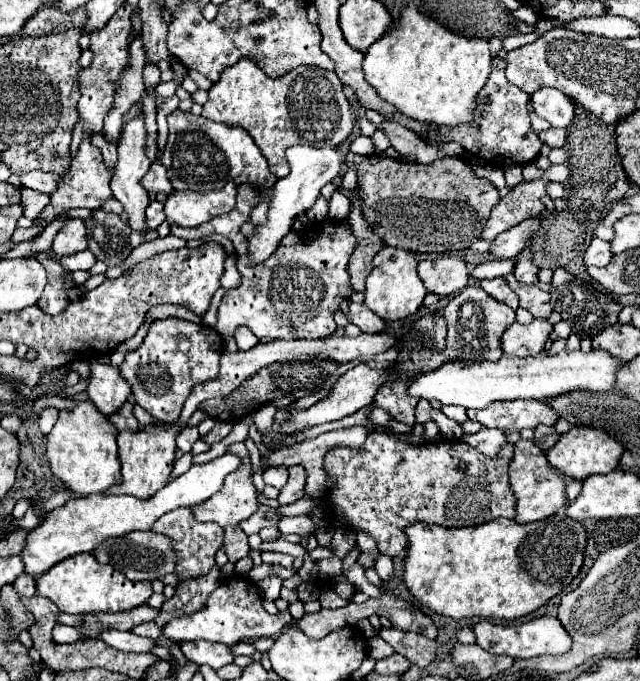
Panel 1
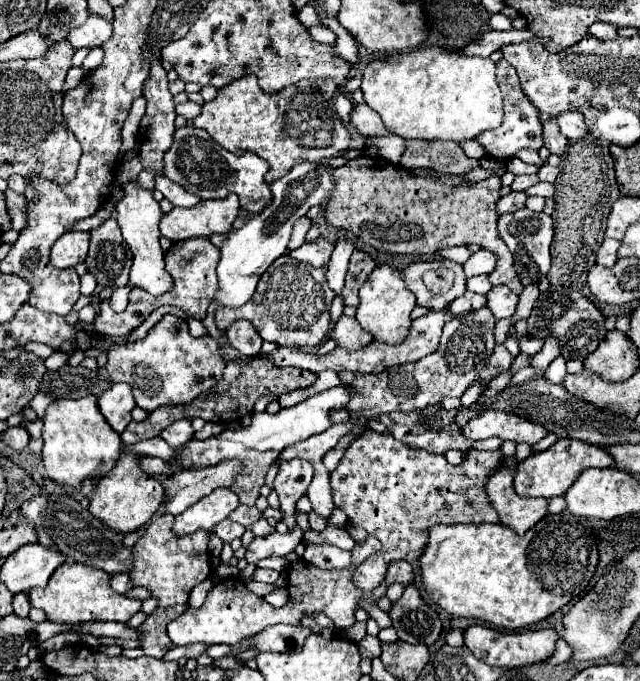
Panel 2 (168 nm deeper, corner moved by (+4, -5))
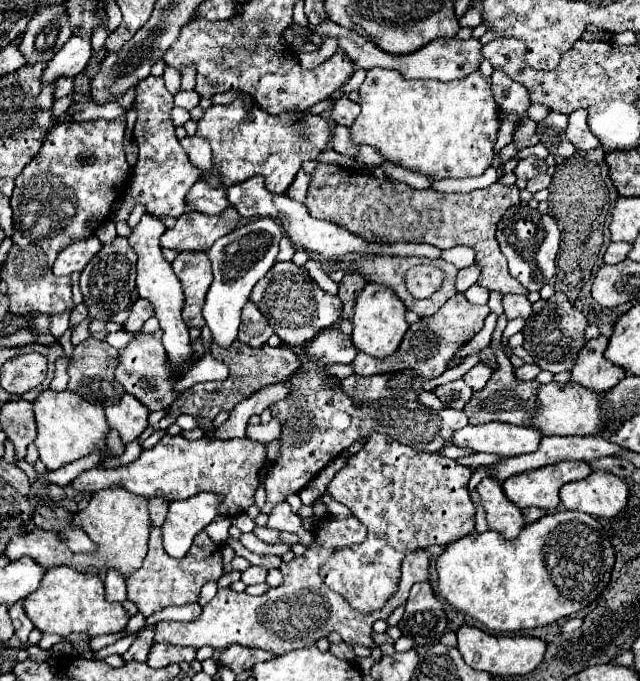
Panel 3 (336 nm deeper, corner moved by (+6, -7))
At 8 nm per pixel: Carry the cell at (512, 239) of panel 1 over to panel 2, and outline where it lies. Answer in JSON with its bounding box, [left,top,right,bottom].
[465,250,497,278]

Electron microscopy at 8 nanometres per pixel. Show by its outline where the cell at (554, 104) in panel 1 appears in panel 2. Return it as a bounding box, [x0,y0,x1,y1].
[555,112,587,140]

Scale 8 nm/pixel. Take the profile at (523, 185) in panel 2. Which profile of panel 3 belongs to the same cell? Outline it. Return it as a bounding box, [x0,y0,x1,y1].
[527,174,551,194]

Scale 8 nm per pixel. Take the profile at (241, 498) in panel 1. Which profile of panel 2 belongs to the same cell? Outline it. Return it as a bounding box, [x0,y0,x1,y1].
[173,488,239,534]

